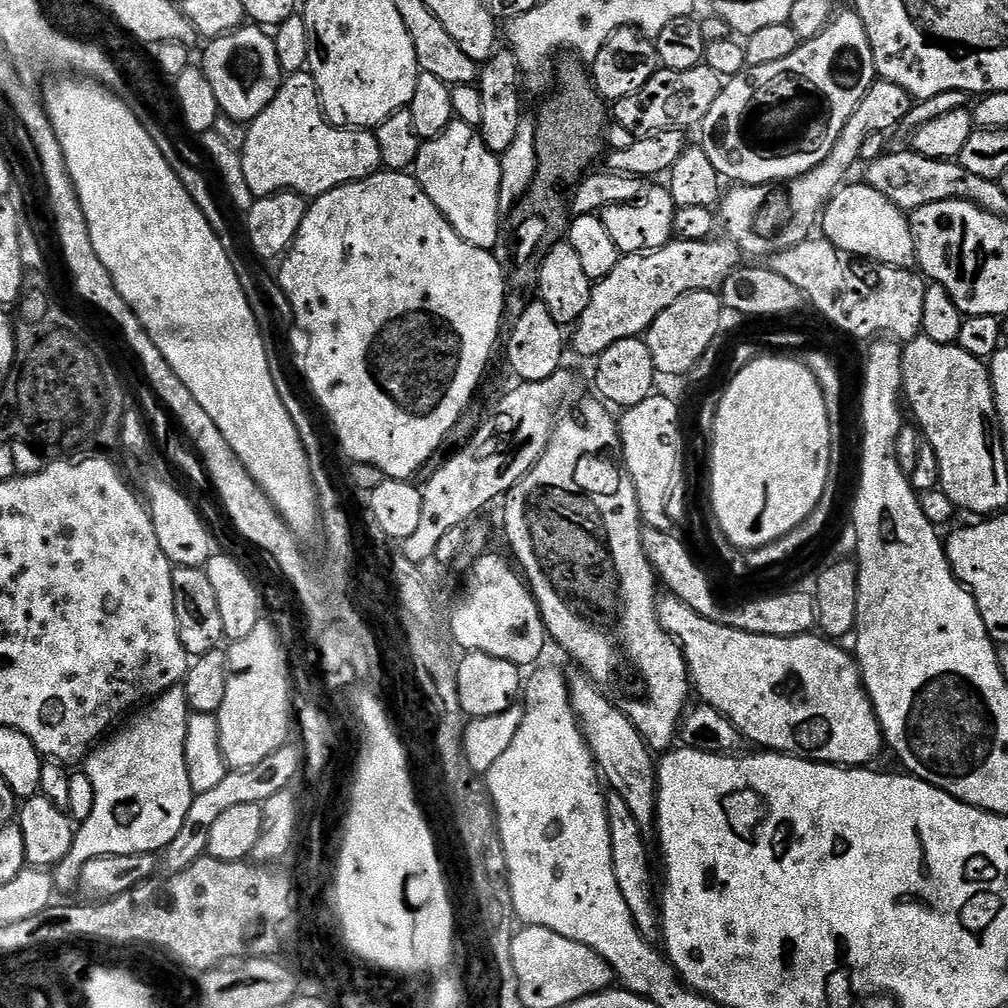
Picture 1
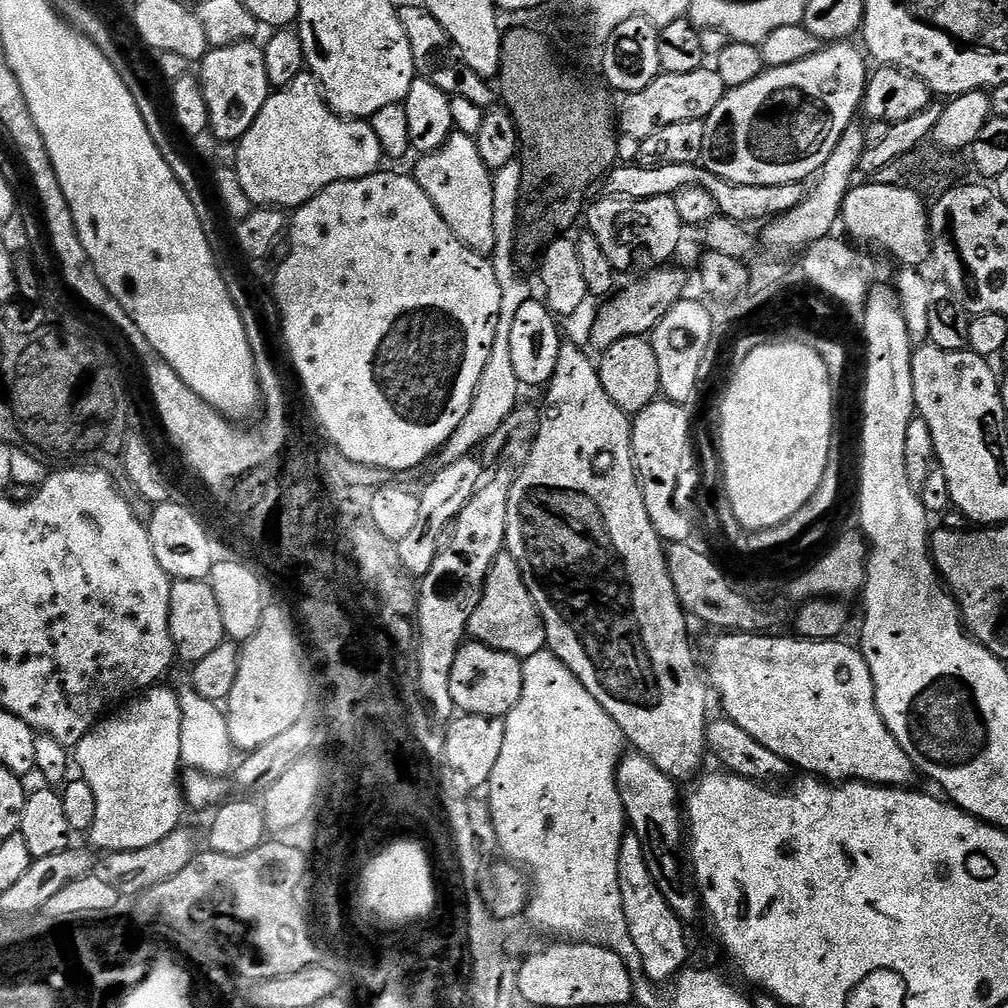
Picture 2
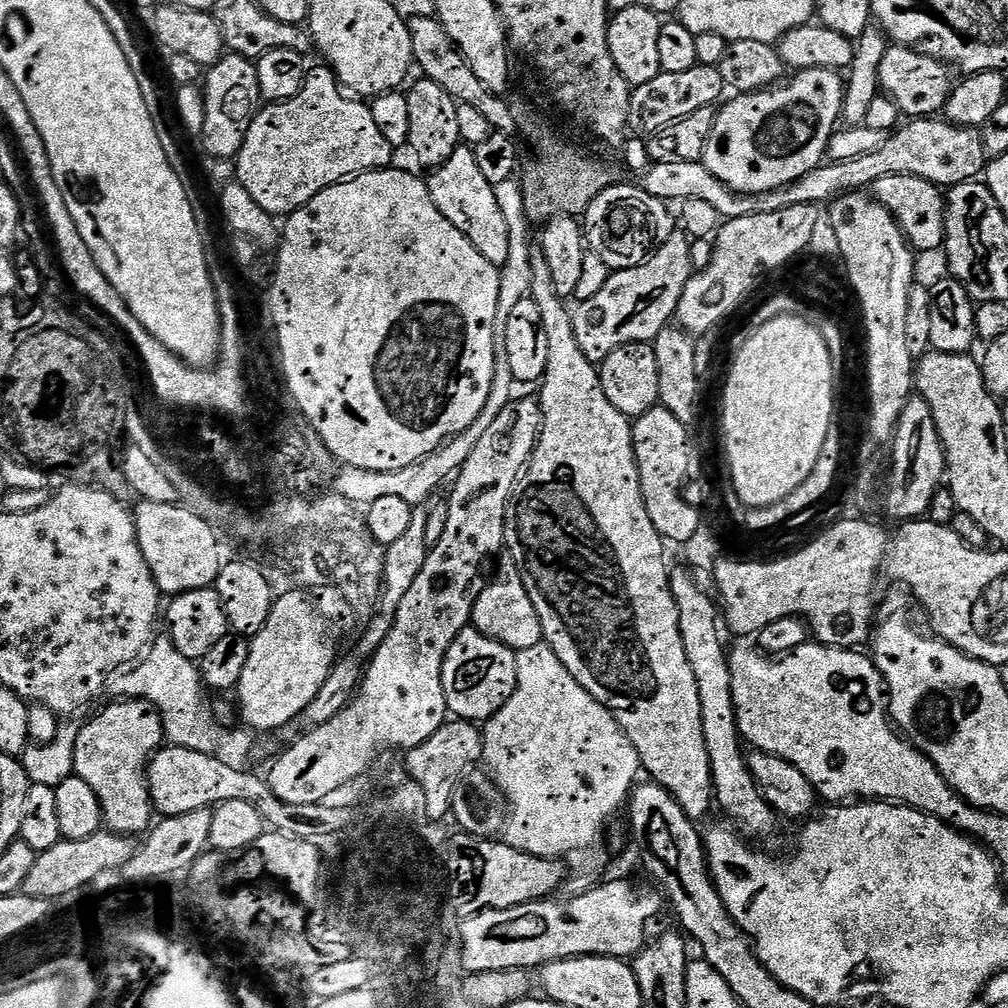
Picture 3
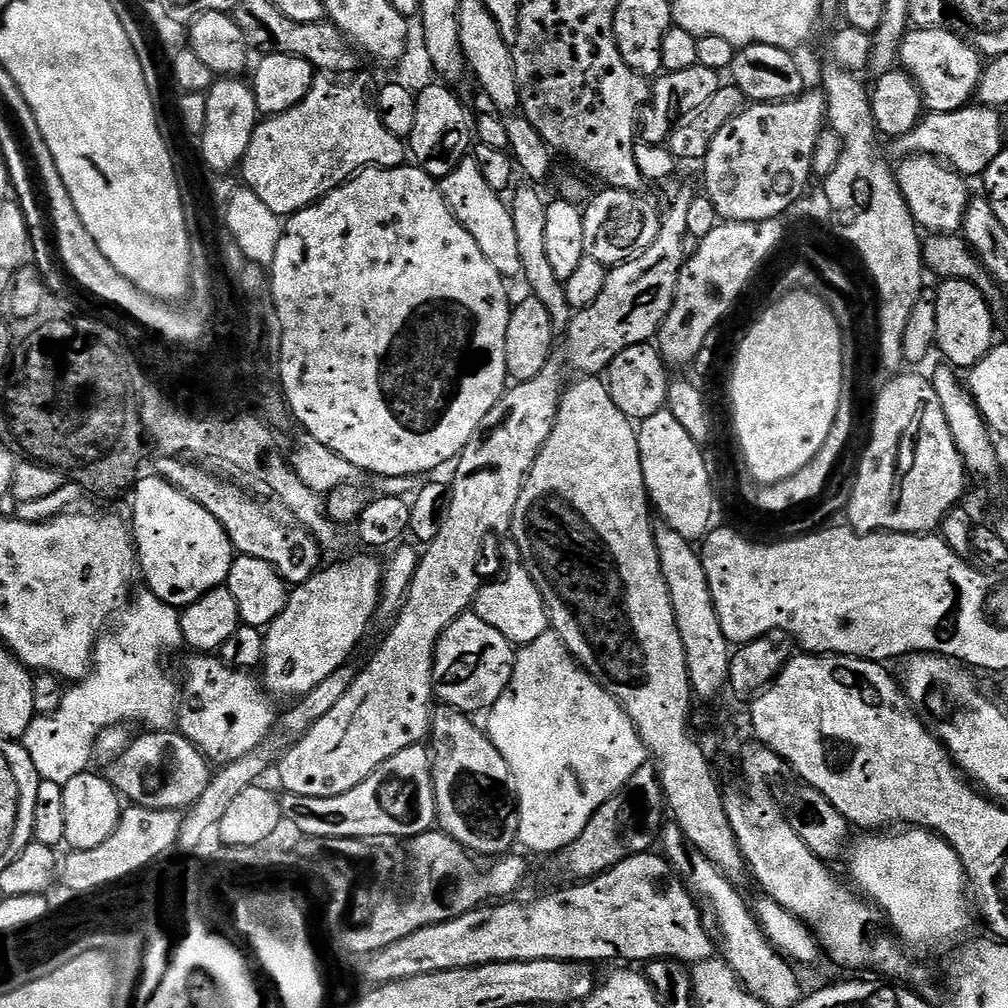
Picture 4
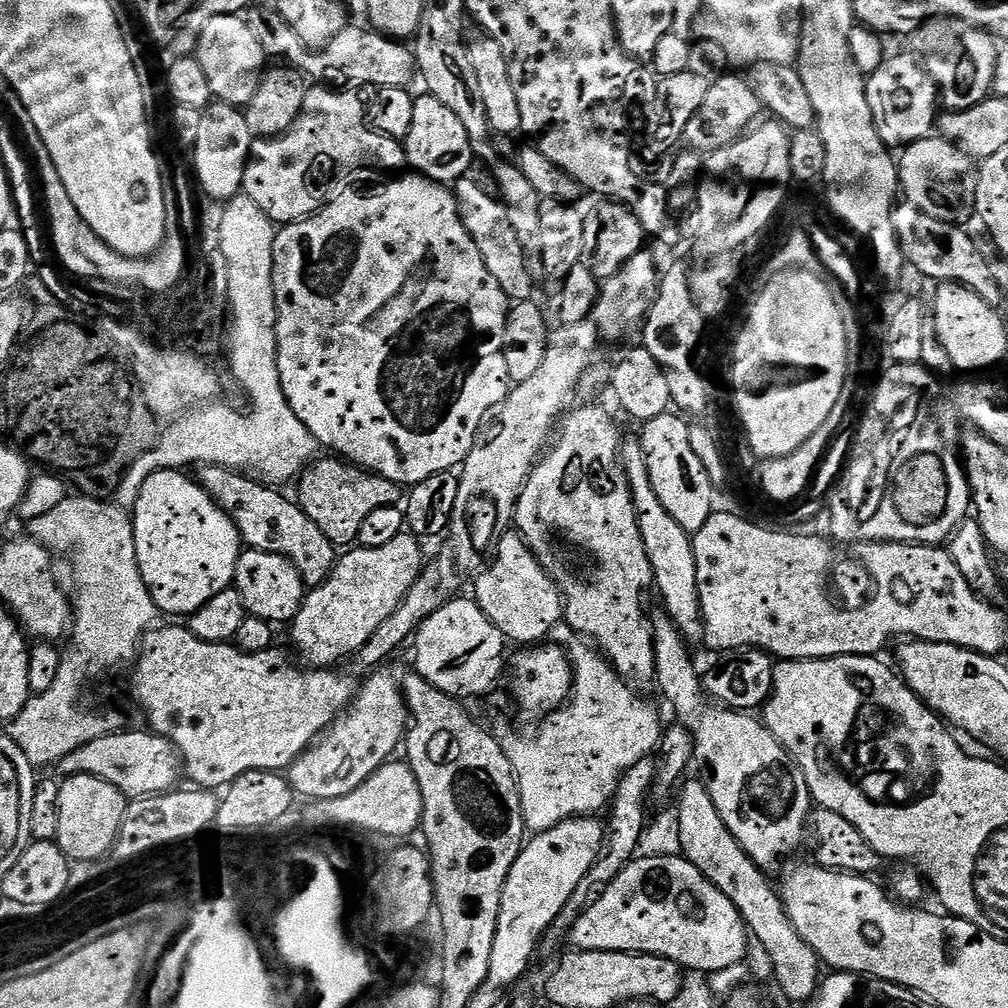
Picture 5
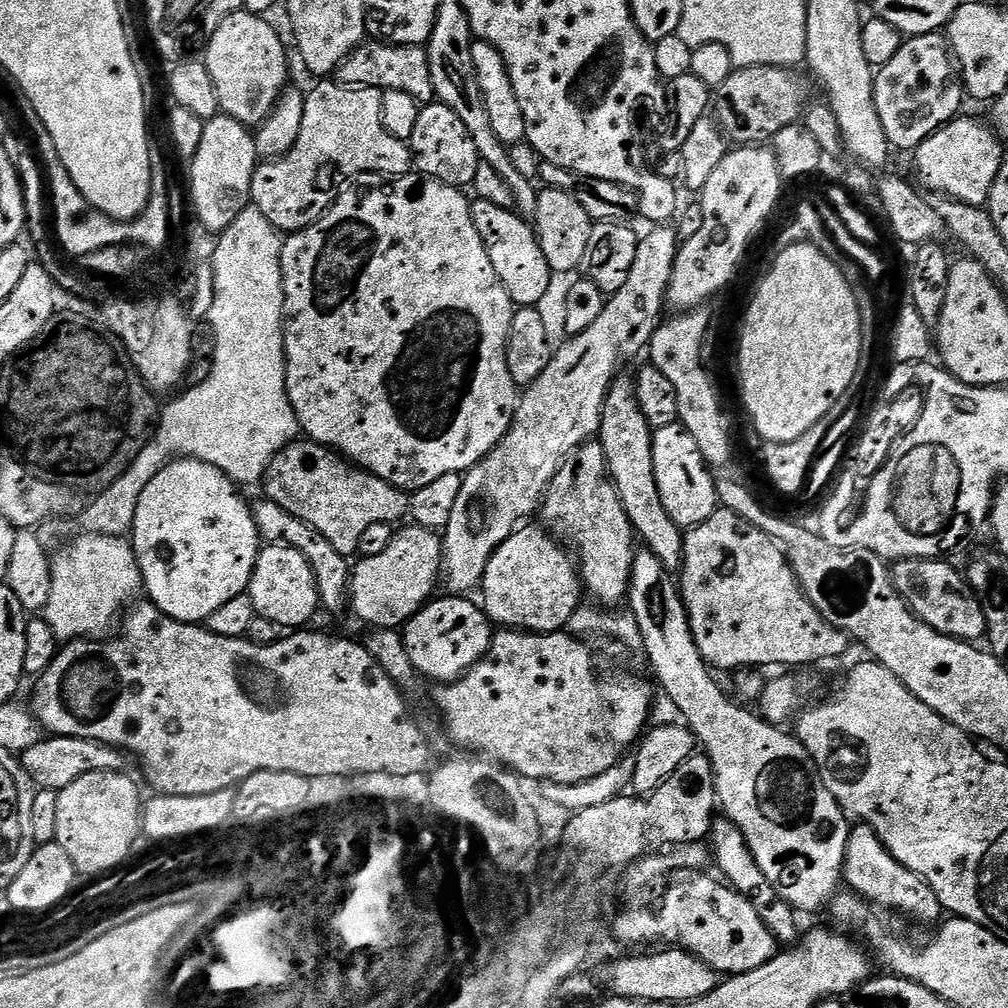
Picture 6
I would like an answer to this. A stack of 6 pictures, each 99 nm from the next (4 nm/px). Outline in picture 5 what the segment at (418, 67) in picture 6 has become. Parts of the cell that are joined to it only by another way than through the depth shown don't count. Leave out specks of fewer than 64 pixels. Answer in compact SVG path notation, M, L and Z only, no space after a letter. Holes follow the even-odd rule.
M252 6L243 13L243 17L246 26L250 26L250 30L261 43L265 57L277 56L280 59L277 61L287 62L291 67L300 69L305 77L316 82L327 82L332 86L372 84L373 89L408 88L418 75L415 51L409 45L408 48L404 45L407 43L368 26L344 28L338 34L334 34L334 38L330 38L325 48L313 50L302 38L298 38L298 34L294 34L294 30L290 30L286 18L282 18L282 14L276 11L275 7Z

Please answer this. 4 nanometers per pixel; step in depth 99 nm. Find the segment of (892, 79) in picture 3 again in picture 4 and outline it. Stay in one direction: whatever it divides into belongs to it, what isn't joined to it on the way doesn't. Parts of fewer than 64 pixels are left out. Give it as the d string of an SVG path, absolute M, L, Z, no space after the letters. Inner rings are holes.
M913 27L900 47L899 67L912 77L929 113L952 112L969 106L980 85L982 57L962 36L946 28Z

